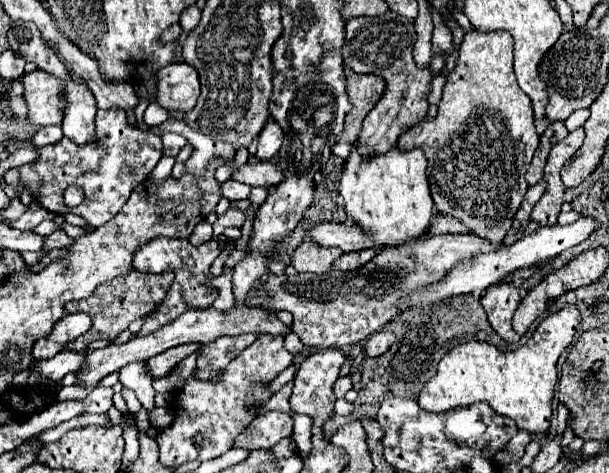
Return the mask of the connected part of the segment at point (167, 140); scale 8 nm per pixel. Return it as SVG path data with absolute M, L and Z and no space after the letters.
M163 136L163 156L177 156L179 150L187 144L183 136Z

